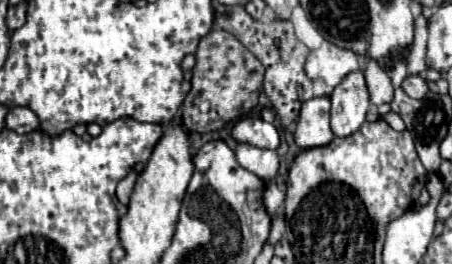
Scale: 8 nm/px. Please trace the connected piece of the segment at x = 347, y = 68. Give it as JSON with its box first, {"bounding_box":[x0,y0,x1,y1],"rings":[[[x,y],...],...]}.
{"bounding_box":[305,42,359,88],"rings":[[[323,42],[317,50],[311,50],[305,62],[307,78],[323,80],[331,88],[335,88],[355,70],[359,70],[359,56],[351,50],[337,48],[331,42]]]}

